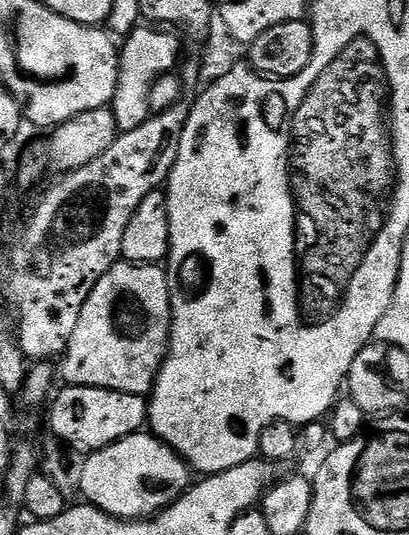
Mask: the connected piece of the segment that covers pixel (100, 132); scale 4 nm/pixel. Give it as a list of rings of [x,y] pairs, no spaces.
[[[109,107],[88,109],[88,113],[80,113],[49,132],[47,139],[34,144],[30,153],[16,167],[16,179],[24,186],[30,187],[45,177],[46,171],[58,171],[59,176],[69,175],[74,171],[82,171],[88,164],[96,161],[107,149],[117,141],[120,132],[116,125],[116,117]]]

